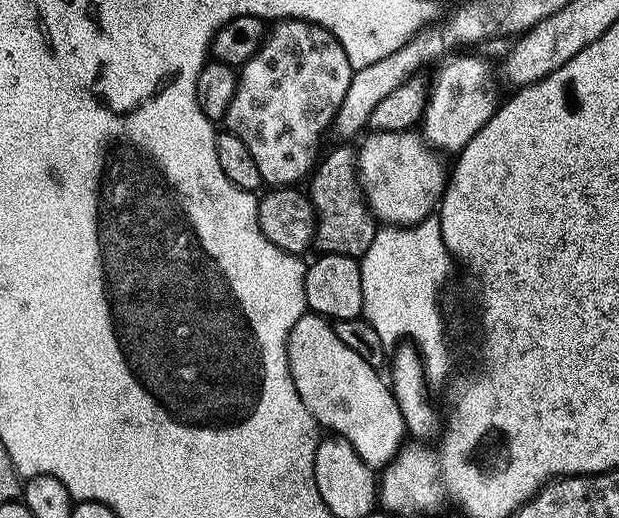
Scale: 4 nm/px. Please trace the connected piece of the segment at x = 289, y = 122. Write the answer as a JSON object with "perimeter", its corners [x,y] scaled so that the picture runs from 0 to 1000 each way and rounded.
{"perimeter":[[[454,35],[441,41],[431,52],[426,68],[426,81],[414,100],[394,125],[386,129],[384,149],[381,154],[381,176],[368,201],[368,212],[362,218],[359,230],[360,241],[365,239],[367,257],[384,263],[384,270],[391,270],[391,278],[397,278],[397,286],[404,286],[404,295],[410,301],[410,309],[417,315],[417,332],[423,332],[423,347],[435,361],[472,359],[486,344],[486,347],[499,342],[501,330],[506,326],[507,315],[512,311],[511,280],[517,274],[517,264],[523,259],[523,249],[535,245],[543,232],[543,216],[553,193],[559,185],[559,170],[565,170],[565,154],[572,137],[565,116],[559,108],[559,100],[553,100],[553,85],[546,85],[546,77],[527,54],[520,54],[506,42],[489,42],[486,35]]]}

